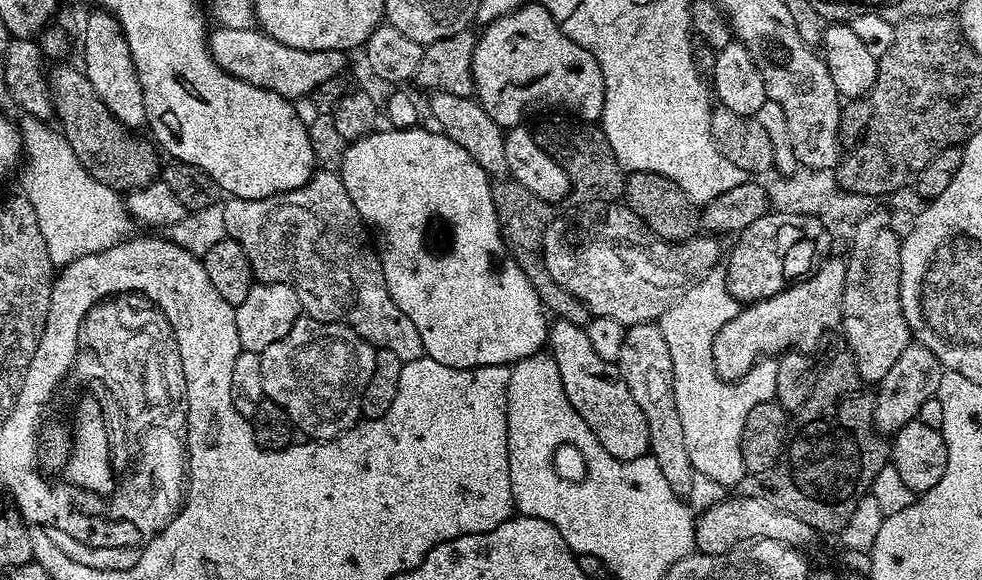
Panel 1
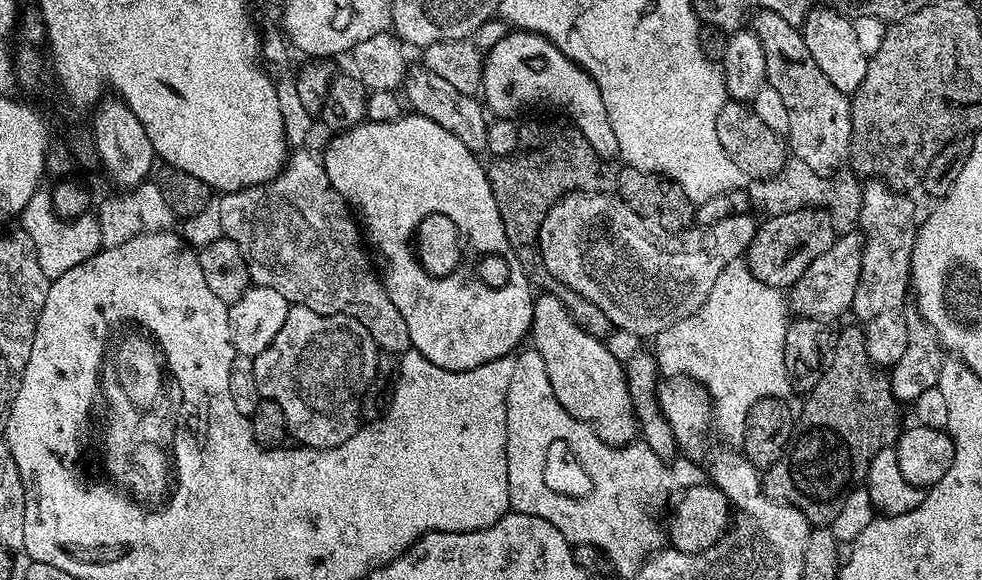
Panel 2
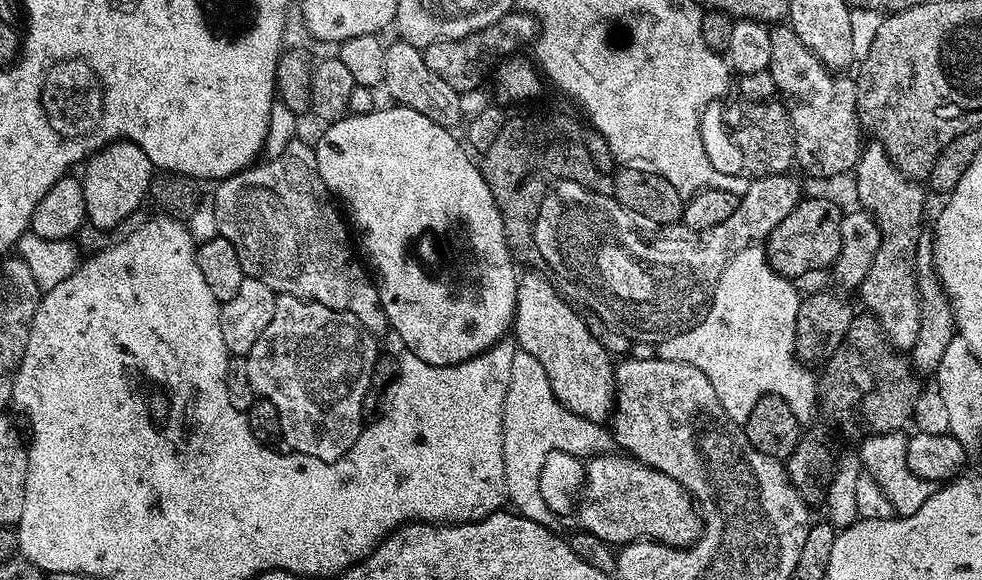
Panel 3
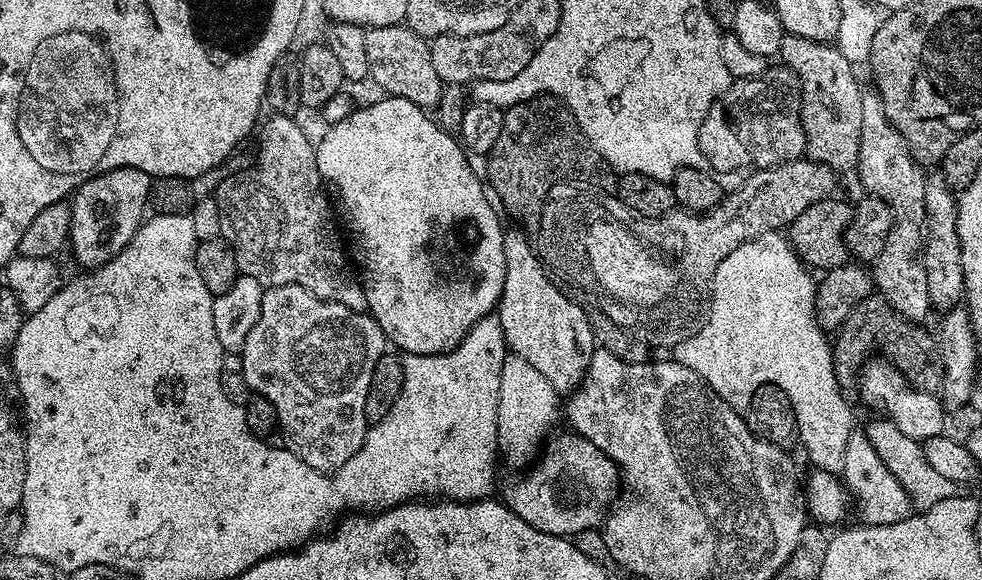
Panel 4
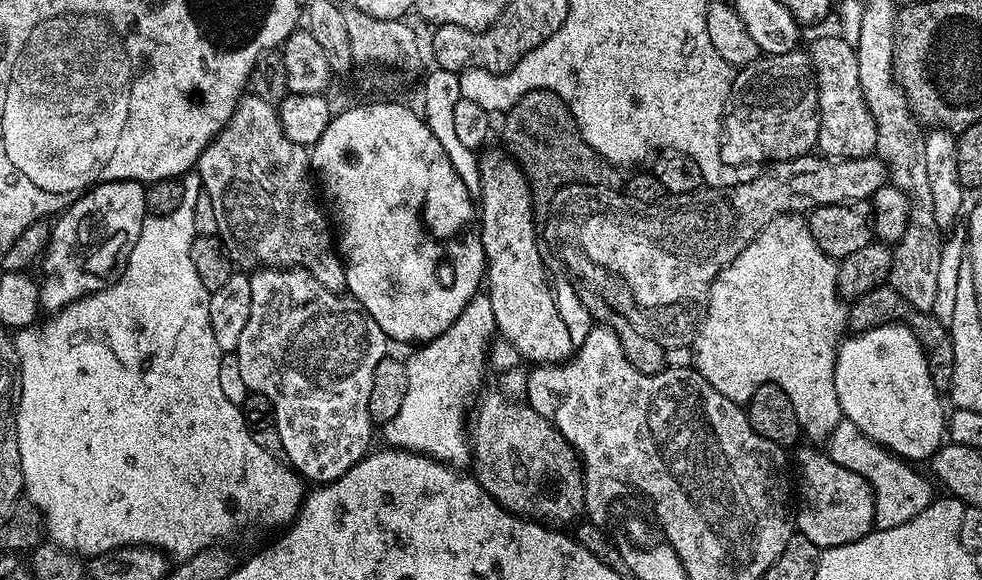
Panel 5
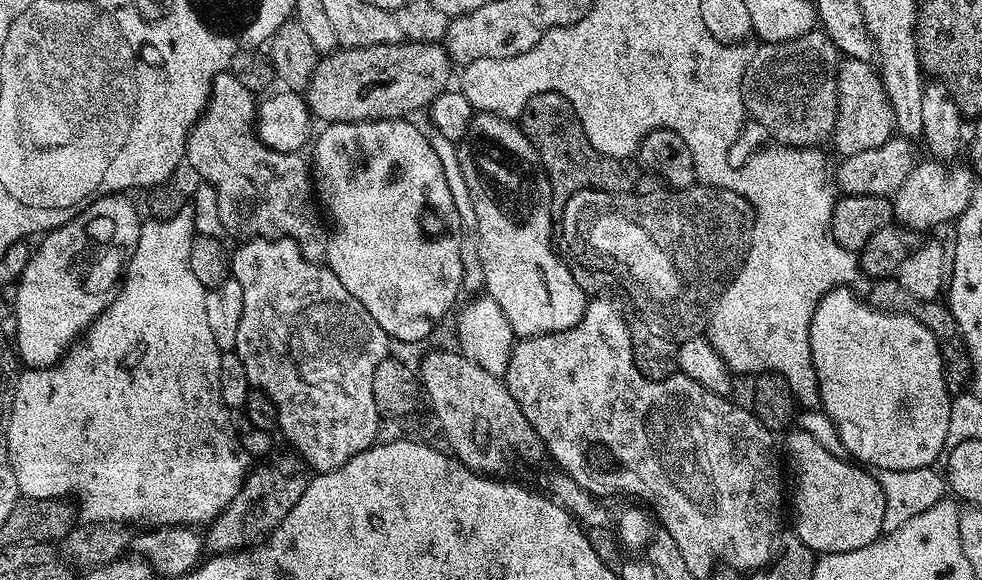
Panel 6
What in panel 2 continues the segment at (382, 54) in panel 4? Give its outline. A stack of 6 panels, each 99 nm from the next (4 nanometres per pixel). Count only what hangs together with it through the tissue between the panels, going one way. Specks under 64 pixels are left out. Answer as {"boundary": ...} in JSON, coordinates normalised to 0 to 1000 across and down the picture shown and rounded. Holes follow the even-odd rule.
{"boundary":[[[431,114],[420,117],[412,129],[409,166],[414,184],[416,179],[420,184],[416,188],[423,198],[433,200],[446,210],[446,217],[450,217],[450,224],[458,224],[458,231],[462,231],[462,238],[466,238],[466,245],[470,245],[470,252],[475,252],[481,262],[489,266],[494,260],[499,207],[495,198],[494,181],[485,166],[476,166],[462,155],[462,148],[458,148],[458,141],[446,134],[446,128],[442,128]]]}

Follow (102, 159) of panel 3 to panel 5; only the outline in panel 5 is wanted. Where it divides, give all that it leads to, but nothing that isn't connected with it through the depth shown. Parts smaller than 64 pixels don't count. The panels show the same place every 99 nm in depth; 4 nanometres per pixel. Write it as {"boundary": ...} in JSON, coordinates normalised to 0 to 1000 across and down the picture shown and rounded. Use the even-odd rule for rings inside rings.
{"boundary":[[[113,310],[107,317],[99,317],[97,324],[78,338],[77,347],[60,367],[52,388],[49,429],[43,443],[45,483],[40,484],[42,533],[50,541],[64,538],[69,526],[109,497],[116,471],[130,447],[132,431],[136,431],[141,403],[145,403],[145,383],[150,371],[149,324],[141,310]]]}

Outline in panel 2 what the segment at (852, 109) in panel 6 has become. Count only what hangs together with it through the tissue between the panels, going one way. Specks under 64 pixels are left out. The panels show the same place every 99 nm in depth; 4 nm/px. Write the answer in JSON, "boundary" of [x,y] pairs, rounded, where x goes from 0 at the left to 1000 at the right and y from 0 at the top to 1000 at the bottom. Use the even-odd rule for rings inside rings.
{"boundary":[[[789,17],[778,19],[771,19],[765,29],[764,48],[769,55],[772,72],[776,72],[776,86],[780,93],[780,145],[796,166],[796,178],[803,198],[800,241],[804,250],[805,267],[821,279],[821,286],[825,286],[825,293],[830,297],[846,300],[858,291],[868,243],[868,183],[865,167],[857,155],[853,155],[853,148],[847,147],[845,134],[841,134],[837,121],[833,121],[833,107],[829,107],[829,100],[825,100],[825,86],[821,86],[816,50],[804,45],[804,38],[800,38],[800,31],[796,31]]]}

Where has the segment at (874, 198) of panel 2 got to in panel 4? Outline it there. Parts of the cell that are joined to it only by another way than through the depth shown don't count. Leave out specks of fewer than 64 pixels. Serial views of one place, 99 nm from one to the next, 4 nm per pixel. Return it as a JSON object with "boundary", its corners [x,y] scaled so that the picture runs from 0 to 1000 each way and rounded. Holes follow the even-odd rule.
{"boundary":[[[890,155],[878,157],[878,245],[871,295],[876,297],[879,329],[898,341],[898,348],[906,355],[910,374],[904,416],[898,424],[898,438],[894,438],[886,462],[891,502],[924,552],[944,553],[945,538],[948,540],[950,529],[947,500],[943,500],[941,457],[943,297],[925,260],[925,247],[916,226],[908,216],[906,203],[902,203],[896,166]]]}

